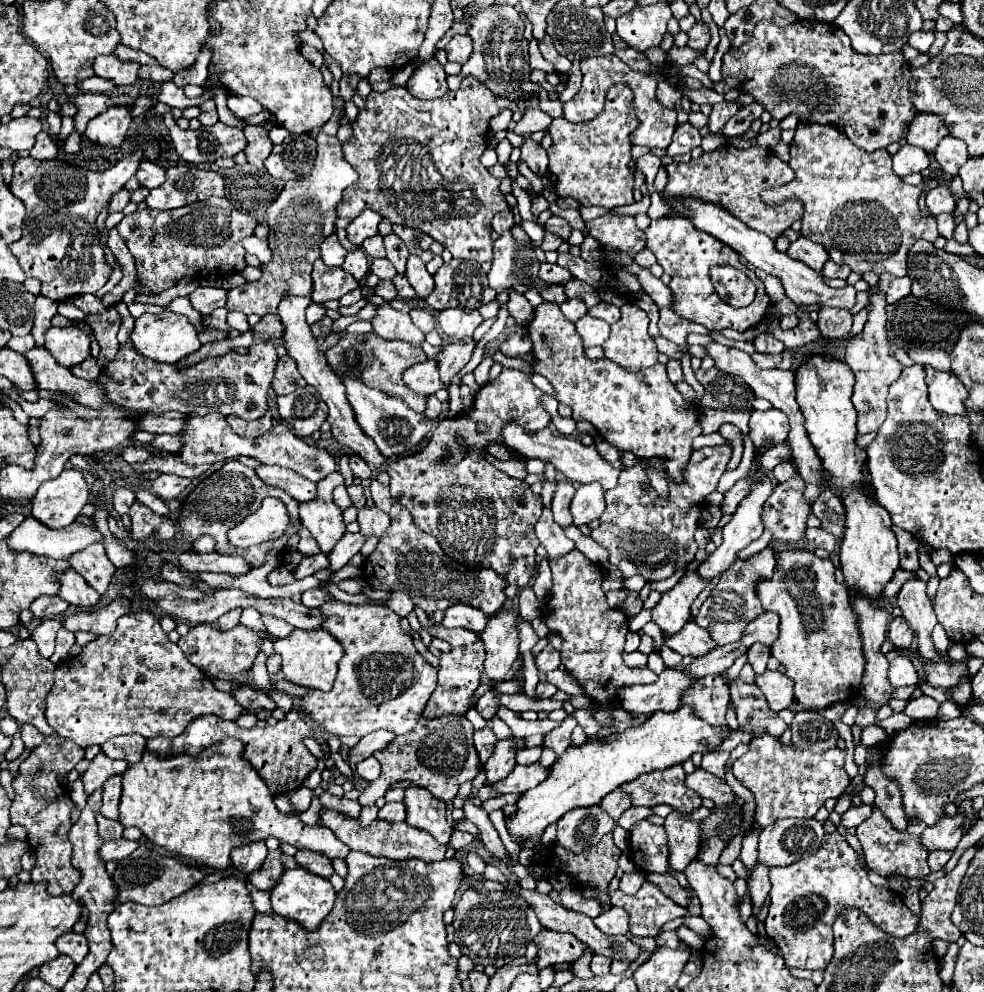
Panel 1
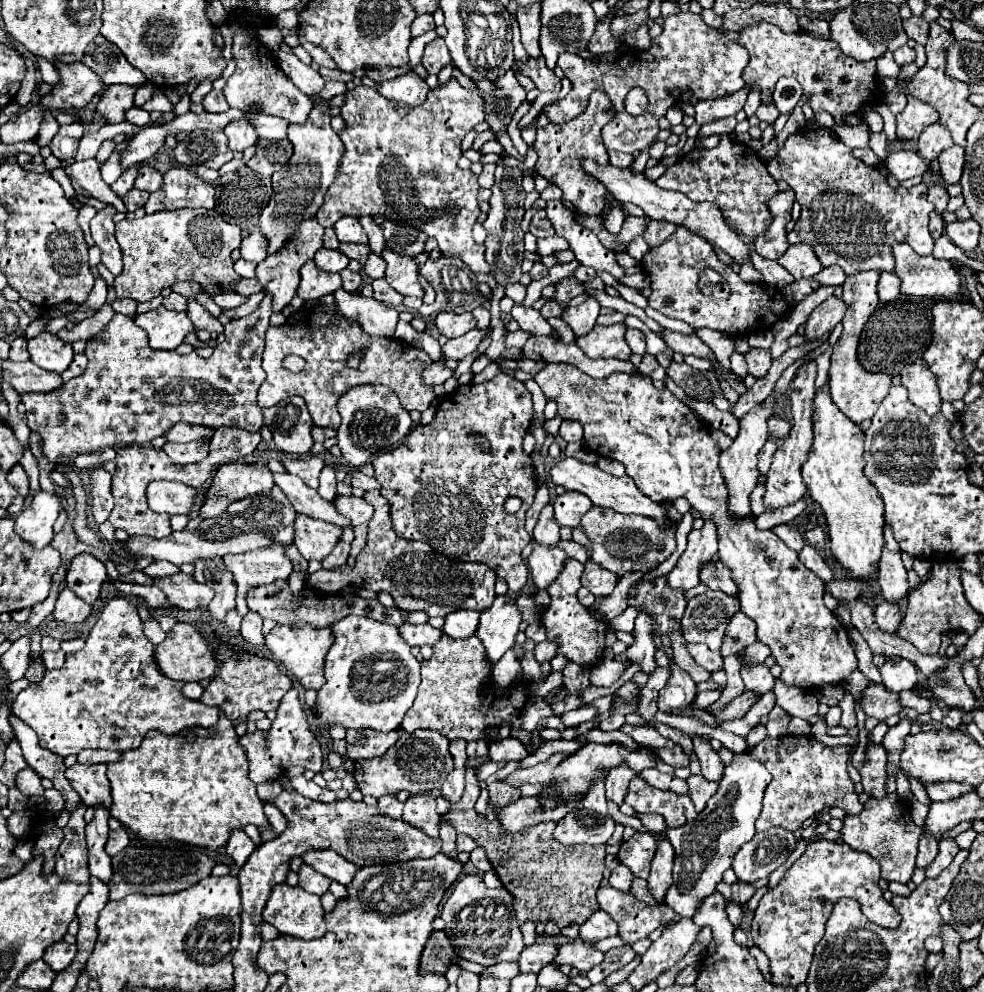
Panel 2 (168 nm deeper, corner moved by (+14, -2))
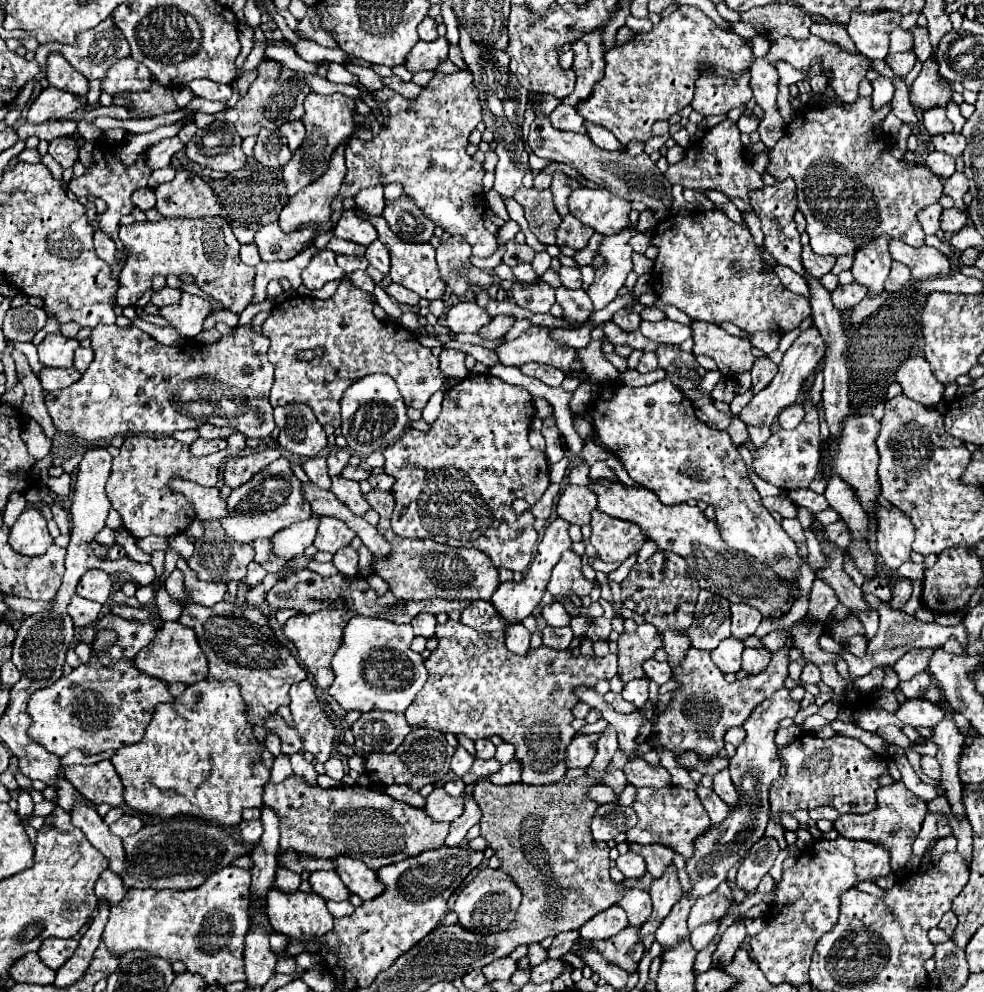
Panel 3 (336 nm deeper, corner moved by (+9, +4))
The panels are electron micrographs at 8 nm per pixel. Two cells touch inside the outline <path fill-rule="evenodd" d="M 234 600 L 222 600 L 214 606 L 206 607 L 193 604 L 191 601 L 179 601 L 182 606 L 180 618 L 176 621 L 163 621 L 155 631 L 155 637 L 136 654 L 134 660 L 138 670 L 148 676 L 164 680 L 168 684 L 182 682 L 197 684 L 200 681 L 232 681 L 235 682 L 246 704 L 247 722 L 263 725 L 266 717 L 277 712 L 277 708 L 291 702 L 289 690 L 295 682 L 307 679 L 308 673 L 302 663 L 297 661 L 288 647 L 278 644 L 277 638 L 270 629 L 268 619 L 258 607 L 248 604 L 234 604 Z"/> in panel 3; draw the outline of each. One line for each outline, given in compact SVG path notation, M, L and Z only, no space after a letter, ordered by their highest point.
M226 598L214 606L206 607L193 604L189 600L179 601L182 613L178 620L194 629L198 637L200 648L209 664L207 679L235 682L246 704L247 722L263 725L265 718L277 712L279 706L289 705L292 684L309 676L290 649L278 644L267 616L258 607L234 603L234 600Z
M179 620L163 621L162 626L155 631L155 637L142 648L133 659L138 670L145 672L148 676L154 676L159 680L164 680L168 684L182 682L183 684L197 684L207 680L209 664L200 648L198 637L194 629L181 624Z

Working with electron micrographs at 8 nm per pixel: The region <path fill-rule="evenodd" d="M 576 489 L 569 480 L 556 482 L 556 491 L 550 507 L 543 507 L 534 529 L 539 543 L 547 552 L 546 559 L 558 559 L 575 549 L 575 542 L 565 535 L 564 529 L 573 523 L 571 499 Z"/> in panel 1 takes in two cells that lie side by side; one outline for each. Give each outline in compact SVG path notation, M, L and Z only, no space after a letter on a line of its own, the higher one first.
M569 480L556 482L556 491L554 492L550 508L555 522L559 524L560 527L563 527L563 529L573 523L570 503L575 492L576 489Z
M543 507L539 521L536 522L535 534L539 543L547 552L546 559L558 559L566 556L575 549L575 542L565 535L563 527L560 527L552 516L550 507Z

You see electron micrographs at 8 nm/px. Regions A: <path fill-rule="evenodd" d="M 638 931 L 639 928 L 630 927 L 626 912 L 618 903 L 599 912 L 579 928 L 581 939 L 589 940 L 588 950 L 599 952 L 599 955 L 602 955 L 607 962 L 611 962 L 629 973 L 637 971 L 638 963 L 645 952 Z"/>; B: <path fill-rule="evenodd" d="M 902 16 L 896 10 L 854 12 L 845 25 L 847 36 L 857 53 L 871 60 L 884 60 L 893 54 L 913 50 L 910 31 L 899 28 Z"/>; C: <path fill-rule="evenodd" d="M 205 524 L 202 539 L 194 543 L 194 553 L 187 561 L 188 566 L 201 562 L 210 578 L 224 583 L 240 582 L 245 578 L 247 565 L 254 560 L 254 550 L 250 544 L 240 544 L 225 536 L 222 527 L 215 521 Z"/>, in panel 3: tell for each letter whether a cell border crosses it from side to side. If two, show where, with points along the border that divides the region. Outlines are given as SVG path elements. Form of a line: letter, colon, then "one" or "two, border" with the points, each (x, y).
A: two, border (629, 925), (606, 939), (591, 939), (589, 941)
B: two, border (898, 27), (888, 35), (889, 55)
C: one

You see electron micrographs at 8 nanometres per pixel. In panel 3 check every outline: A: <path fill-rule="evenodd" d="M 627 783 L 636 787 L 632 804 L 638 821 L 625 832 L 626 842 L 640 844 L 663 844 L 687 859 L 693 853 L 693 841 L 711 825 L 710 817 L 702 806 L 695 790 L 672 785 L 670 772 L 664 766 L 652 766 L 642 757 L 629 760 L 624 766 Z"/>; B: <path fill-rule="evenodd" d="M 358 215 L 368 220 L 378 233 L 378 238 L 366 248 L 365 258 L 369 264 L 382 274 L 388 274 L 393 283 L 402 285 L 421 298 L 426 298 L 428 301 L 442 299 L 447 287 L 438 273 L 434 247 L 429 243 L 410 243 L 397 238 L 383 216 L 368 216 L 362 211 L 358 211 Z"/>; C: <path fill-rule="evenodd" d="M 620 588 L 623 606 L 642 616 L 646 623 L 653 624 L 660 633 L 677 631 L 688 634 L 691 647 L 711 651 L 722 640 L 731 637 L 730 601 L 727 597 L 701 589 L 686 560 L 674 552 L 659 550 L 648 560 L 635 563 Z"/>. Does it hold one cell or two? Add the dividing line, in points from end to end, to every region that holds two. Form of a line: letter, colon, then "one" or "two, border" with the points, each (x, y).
A: two, border (671, 785), (657, 788), (649, 786), (636, 787)
B: two, border (377, 238), (386, 248), (390, 258), (388, 274)
C: two, border (701, 589), (695, 601), (692, 622), (688, 633)

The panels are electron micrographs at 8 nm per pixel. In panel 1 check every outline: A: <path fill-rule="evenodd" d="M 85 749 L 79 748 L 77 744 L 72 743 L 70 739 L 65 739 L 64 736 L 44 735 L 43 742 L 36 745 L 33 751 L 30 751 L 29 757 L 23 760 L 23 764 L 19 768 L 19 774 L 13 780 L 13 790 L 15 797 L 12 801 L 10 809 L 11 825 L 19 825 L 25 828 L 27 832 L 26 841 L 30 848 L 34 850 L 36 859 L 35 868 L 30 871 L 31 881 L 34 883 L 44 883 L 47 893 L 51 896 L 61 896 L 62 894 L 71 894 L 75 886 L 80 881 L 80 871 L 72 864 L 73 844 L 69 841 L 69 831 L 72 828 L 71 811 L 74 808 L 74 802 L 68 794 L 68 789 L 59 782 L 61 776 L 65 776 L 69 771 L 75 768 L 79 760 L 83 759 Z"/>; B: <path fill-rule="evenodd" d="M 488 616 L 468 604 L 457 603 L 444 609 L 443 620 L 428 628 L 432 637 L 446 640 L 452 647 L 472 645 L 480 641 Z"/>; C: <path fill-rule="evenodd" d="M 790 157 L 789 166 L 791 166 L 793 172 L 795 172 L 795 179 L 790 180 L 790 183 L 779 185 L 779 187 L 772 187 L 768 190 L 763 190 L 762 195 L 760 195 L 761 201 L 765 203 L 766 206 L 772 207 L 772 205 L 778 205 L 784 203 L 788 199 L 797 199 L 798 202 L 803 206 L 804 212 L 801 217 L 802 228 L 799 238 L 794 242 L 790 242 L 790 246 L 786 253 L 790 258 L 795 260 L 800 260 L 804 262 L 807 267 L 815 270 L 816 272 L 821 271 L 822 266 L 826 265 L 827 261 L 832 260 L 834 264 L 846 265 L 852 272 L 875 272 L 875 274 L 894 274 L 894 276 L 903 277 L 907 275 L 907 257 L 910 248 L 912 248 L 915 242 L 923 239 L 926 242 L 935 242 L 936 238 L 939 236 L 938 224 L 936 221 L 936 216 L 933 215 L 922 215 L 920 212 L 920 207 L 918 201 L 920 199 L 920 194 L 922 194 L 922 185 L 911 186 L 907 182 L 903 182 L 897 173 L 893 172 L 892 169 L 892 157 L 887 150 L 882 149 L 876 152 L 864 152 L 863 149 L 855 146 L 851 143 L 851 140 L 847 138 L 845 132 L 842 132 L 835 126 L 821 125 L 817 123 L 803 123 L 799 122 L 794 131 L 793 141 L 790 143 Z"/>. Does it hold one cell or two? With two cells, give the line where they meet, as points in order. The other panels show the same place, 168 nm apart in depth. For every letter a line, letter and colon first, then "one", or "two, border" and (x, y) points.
A: one
B: two, border (439, 625), (447, 628), (465, 627), (480, 634)
C: two, border (800, 236), (802, 235), (820, 243), (830, 259)

